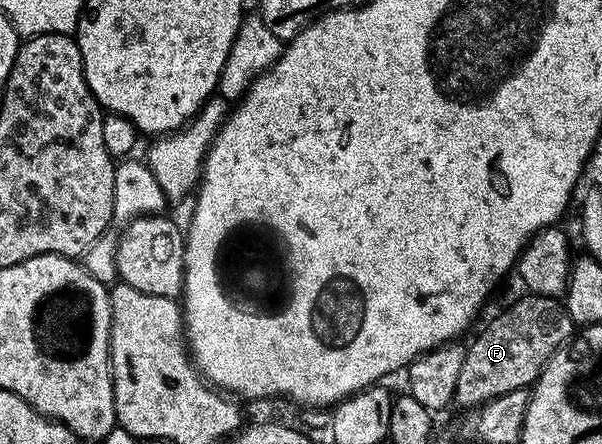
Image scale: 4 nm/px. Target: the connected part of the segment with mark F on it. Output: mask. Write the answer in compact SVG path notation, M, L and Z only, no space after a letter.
M524 294L521 300L513 302L509 308L504 308L476 337L472 340L472 345L469 343L464 349L464 361L462 362L462 371L458 373L458 390L456 391L456 399L454 401L455 407L460 407L460 410L471 410L473 408L479 408L481 404L490 402L494 398L498 398L502 394L510 394L510 390L518 390L519 388L528 388L535 385L536 380L540 376L540 372L546 366L546 362L553 354L558 351L562 345L569 343L574 335L574 325L570 314L564 308L563 303L559 299L550 296L533 296L531 294Z

